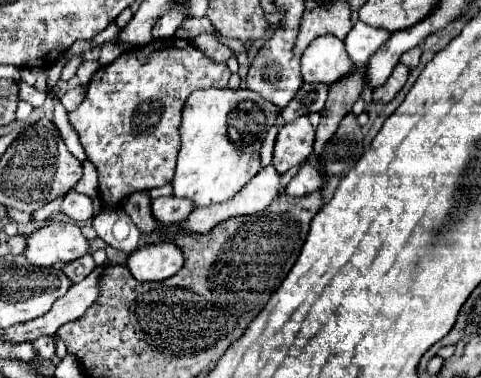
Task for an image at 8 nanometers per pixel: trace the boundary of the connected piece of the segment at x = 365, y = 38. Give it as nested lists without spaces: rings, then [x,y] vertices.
[[[358,21],[348,37],[344,39],[346,51],[356,65],[364,65],[370,55],[374,55],[392,35],[392,31],[384,31],[382,27],[372,27]]]

